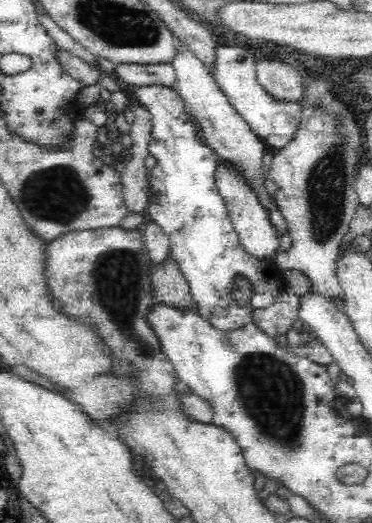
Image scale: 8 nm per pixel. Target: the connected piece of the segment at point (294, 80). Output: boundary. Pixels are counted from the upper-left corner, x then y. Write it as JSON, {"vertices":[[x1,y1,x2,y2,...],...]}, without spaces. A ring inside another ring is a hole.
{"vertices":[[277,57,275,60,259,60,256,63,256,75,272,96,295,102,301,98,301,72,291,64]]}

